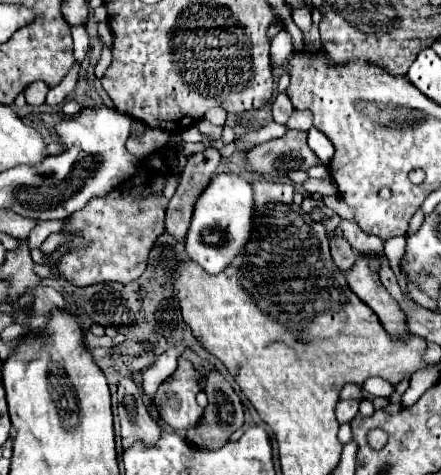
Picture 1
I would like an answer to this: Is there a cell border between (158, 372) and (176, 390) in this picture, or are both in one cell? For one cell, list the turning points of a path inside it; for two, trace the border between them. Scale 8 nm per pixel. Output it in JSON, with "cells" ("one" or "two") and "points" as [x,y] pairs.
{"cells":"two","points":[[155,397],[155,395],[157,395],[159,387],[164,382],[169,381],[171,375],[176,371],[177,363]]}

